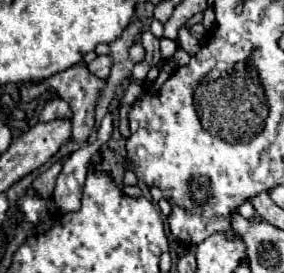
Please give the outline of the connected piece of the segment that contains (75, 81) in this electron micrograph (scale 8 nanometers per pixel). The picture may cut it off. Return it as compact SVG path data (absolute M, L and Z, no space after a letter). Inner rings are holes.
M72 66L48 80L44 80L38 86L22 88L22 98L32 100L40 96L44 90L56 90L60 98L64 98L72 108L72 140L74 142L86 142L92 128L94 128L94 108L98 92L104 88L104 80L88 74L86 66Z

